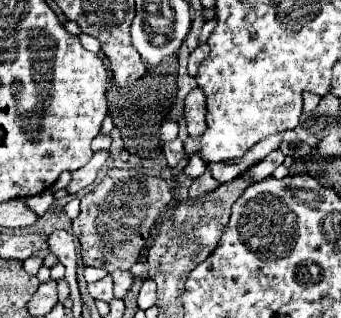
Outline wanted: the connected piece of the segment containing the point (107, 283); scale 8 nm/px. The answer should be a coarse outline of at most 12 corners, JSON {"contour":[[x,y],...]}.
{"contour":[[110,276],[88,284],[94,300],[110,302],[114,282]]}

